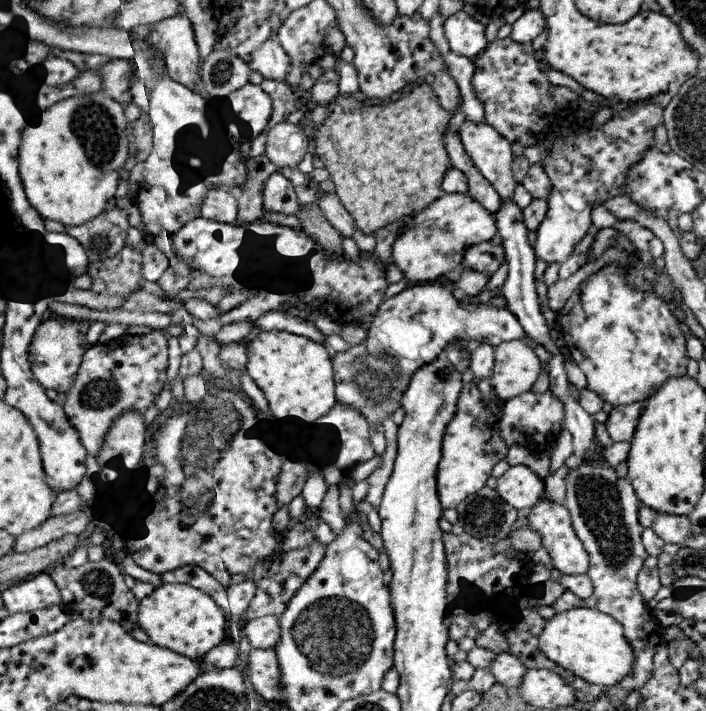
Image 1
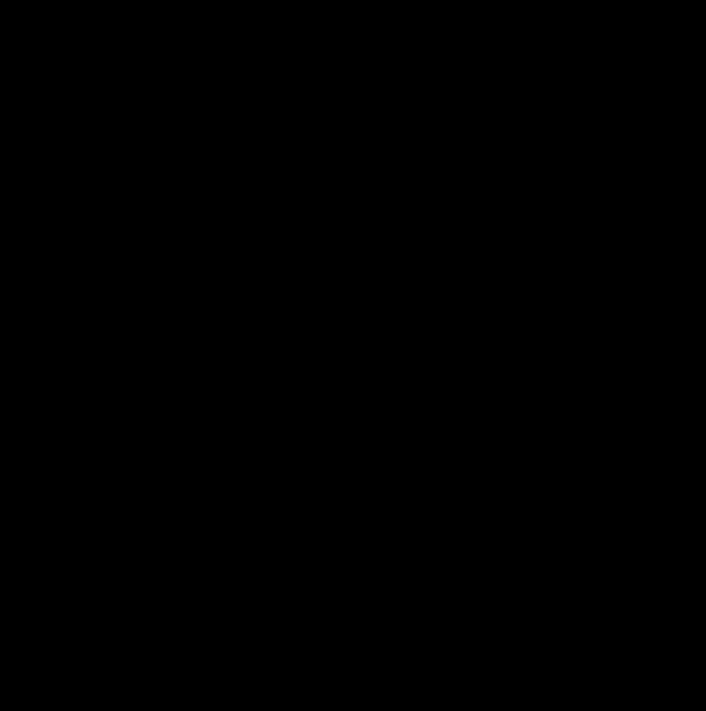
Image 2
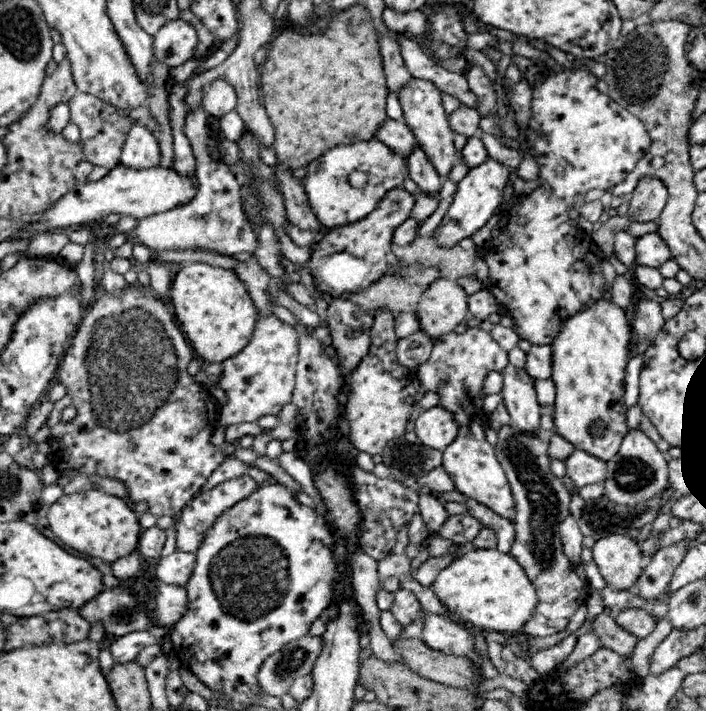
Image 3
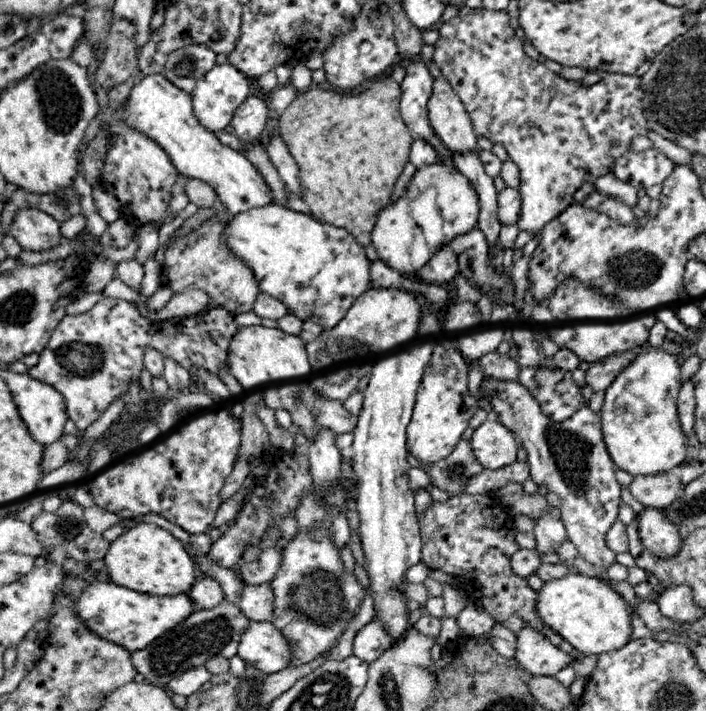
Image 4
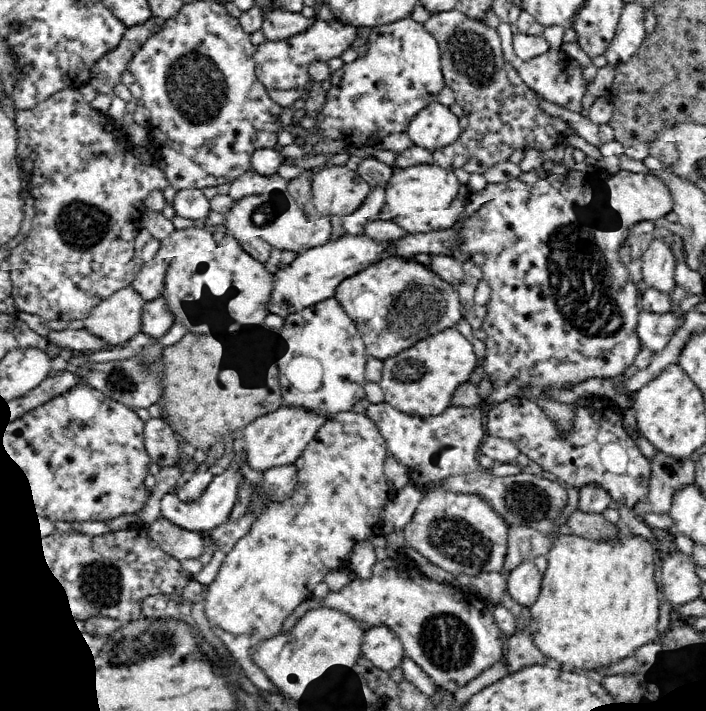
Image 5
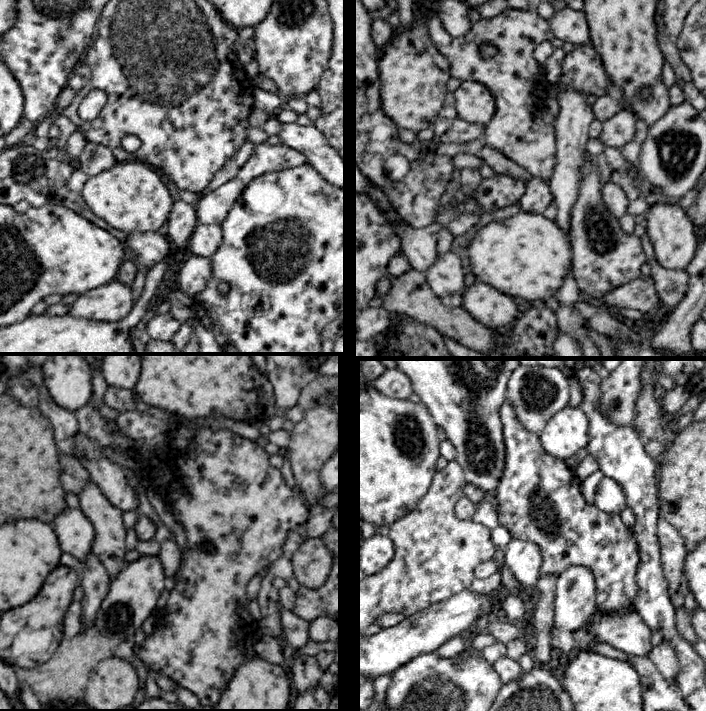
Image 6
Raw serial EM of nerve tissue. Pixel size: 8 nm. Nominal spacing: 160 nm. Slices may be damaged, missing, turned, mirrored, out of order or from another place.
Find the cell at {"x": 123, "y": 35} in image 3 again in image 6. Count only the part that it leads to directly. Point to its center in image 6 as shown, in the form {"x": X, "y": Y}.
{"x": 541, "y": 500}

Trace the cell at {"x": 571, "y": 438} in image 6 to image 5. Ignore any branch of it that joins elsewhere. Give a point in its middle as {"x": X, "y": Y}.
{"x": 201, "y": 513}

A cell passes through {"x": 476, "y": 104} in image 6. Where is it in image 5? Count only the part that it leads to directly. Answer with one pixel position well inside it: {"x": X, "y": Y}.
{"x": 437, "y": 126}

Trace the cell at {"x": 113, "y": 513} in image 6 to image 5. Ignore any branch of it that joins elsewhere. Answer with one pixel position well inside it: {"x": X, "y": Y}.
{"x": 117, "y": 316}

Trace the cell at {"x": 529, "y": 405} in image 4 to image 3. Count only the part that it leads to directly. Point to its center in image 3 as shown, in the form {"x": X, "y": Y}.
{"x": 540, "y": 502}

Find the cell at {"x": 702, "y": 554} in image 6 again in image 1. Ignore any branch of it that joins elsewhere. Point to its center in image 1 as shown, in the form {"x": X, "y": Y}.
{"x": 434, "y": 245}

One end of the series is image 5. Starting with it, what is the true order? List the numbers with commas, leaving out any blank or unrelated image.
5, 4, 1, 3, 6

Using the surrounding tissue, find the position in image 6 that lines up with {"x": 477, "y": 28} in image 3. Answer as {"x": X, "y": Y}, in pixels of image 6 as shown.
{"x": 137, "y": 407}

